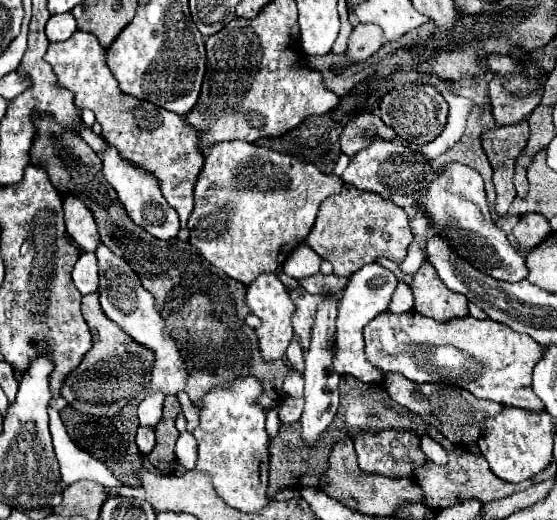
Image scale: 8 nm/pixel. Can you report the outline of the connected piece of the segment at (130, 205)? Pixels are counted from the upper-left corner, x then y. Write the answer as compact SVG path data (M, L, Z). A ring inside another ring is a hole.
M108 145L108 149L102 155L102 173L104 179L114 187L114 191L118 193L120 203L124 205L126 213L130 215L130 219L142 227L144 231L148 231L150 235L158 237L158 239L172 239L178 235L178 215L176 211L168 205L168 201L164 199L162 191L158 189L158 183L152 175L148 175L146 171L142 171L140 167L134 167L132 163L124 161L118 151L114 147Z

